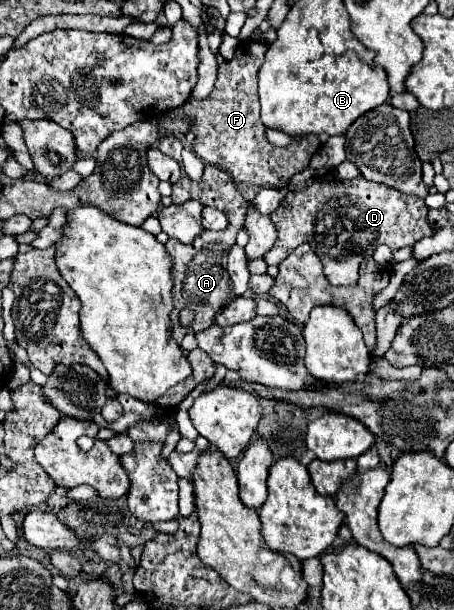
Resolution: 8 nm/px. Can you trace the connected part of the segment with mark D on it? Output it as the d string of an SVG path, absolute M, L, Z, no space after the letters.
M326 175L314 179L304 193L288 193L280 207L270 215L278 229L274 247L264 255L268 265L280 265L290 251L300 243L310 243L324 265L326 279L332 285L354 285L358 281L358 265L370 257L378 245L388 245L392 251L400 247L412 247L418 239L432 235L436 229L428 225L428 207L414 195L404 195L380 183L370 183L356 177L348 183L326 179Z

